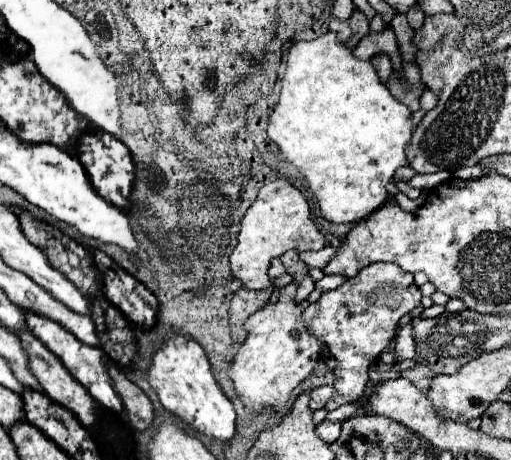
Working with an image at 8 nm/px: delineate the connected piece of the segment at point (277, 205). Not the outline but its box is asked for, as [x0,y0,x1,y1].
[230,179,326,291]

